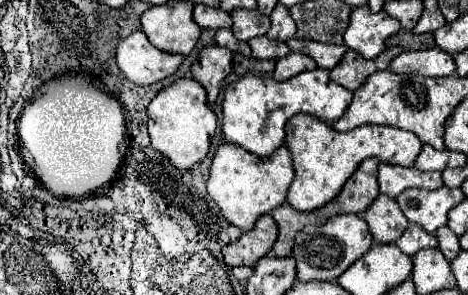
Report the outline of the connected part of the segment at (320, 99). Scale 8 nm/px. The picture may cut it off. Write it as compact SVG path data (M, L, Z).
M313 69L303 71L289 81L277 83L273 79L259 79L245 75L235 83L229 83L223 97L223 135L225 141L255 153L257 157L271 155L285 139L285 123L297 113L309 113L325 123L333 125L347 111L353 93L329 79L329 71Z

